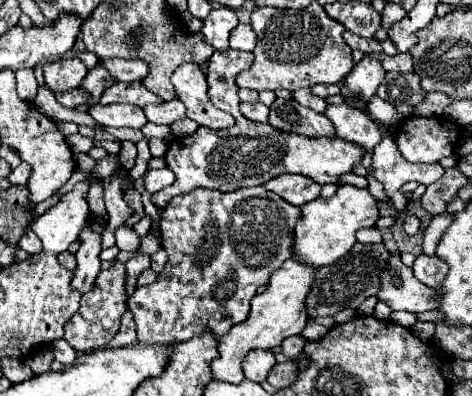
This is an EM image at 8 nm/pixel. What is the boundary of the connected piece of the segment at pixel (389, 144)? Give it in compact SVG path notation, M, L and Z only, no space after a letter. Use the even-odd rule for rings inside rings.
M379 125L379 127L381 127L382 140L381 143L374 147L373 175L375 175L381 183L383 183L383 187L385 187L385 191L387 191L387 195L395 201L397 211L399 211L399 213L403 213L403 217L405 217L405 231L407 231L409 235L415 235L415 233L419 231L419 219L417 219L417 217L413 217L413 215L409 215L409 213L405 211L405 197L403 197L403 193L401 193L401 185L405 185L405 183L410 181L415 181L428 186L439 180L444 175L445 170L441 165L439 165L439 163L413 164L409 163L409 161L405 161L405 159L401 157L401 153L399 153L397 143L393 141L393 139L389 139L387 129L385 129L383 125Z

